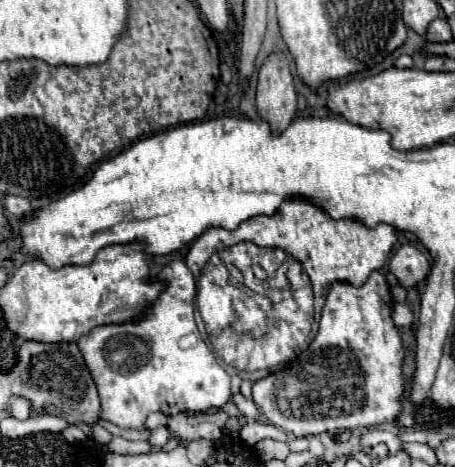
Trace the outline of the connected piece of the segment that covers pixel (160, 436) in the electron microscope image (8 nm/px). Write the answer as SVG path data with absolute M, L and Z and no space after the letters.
M155 428L151 432L151 436L147 438L147 442L151 444L151 448L163 448L163 444L169 440L169 430L167 428Z

